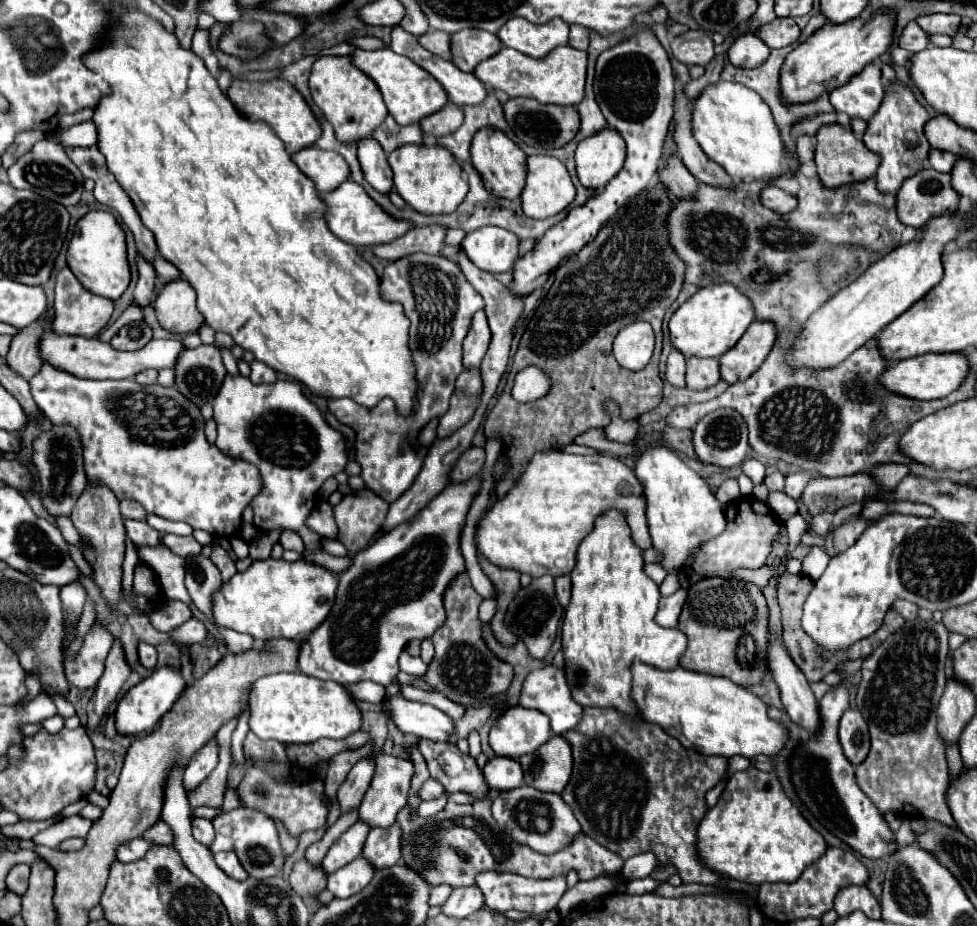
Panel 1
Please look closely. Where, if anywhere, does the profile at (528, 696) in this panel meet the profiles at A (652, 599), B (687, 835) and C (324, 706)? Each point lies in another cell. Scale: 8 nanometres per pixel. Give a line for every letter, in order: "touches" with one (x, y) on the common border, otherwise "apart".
A: touches (569, 689)
B: touches (578, 725)
C: apart

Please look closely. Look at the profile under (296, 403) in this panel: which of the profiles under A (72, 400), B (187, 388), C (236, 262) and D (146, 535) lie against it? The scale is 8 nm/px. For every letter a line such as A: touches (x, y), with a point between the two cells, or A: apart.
A: touches (243, 460)
B: touches (219, 388)
C: touches (294, 380)
D: apart

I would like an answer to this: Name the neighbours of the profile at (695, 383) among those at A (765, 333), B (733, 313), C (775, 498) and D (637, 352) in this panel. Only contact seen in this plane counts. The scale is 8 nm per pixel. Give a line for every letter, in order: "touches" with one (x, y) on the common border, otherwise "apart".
A: touches (719, 369)
B: touches (702, 357)
C: apart
D: apart

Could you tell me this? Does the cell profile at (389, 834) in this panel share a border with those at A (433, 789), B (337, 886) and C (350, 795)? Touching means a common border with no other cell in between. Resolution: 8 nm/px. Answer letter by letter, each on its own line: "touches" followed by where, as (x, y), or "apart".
A: apart
B: touches (369, 861)
C: apart

